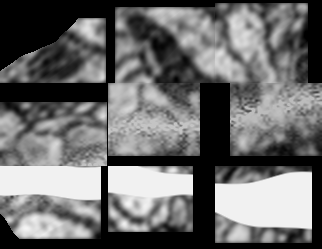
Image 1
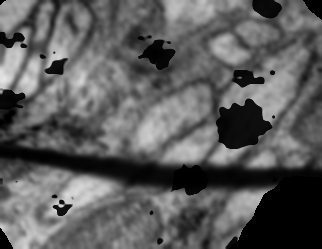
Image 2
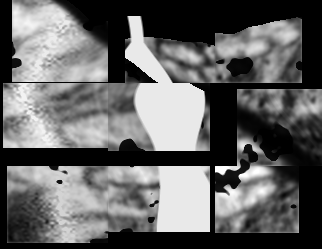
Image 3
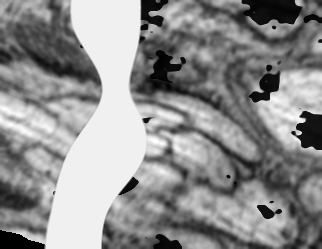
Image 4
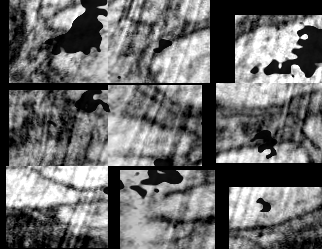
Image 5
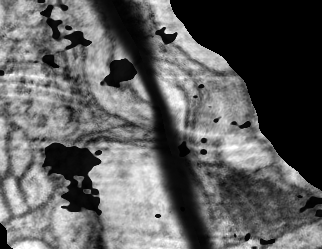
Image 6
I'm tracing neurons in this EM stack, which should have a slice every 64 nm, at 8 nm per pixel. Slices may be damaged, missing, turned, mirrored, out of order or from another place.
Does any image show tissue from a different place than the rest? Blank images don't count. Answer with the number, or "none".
1

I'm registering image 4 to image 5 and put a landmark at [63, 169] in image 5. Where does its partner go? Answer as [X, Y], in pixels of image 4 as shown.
[57, 104]

